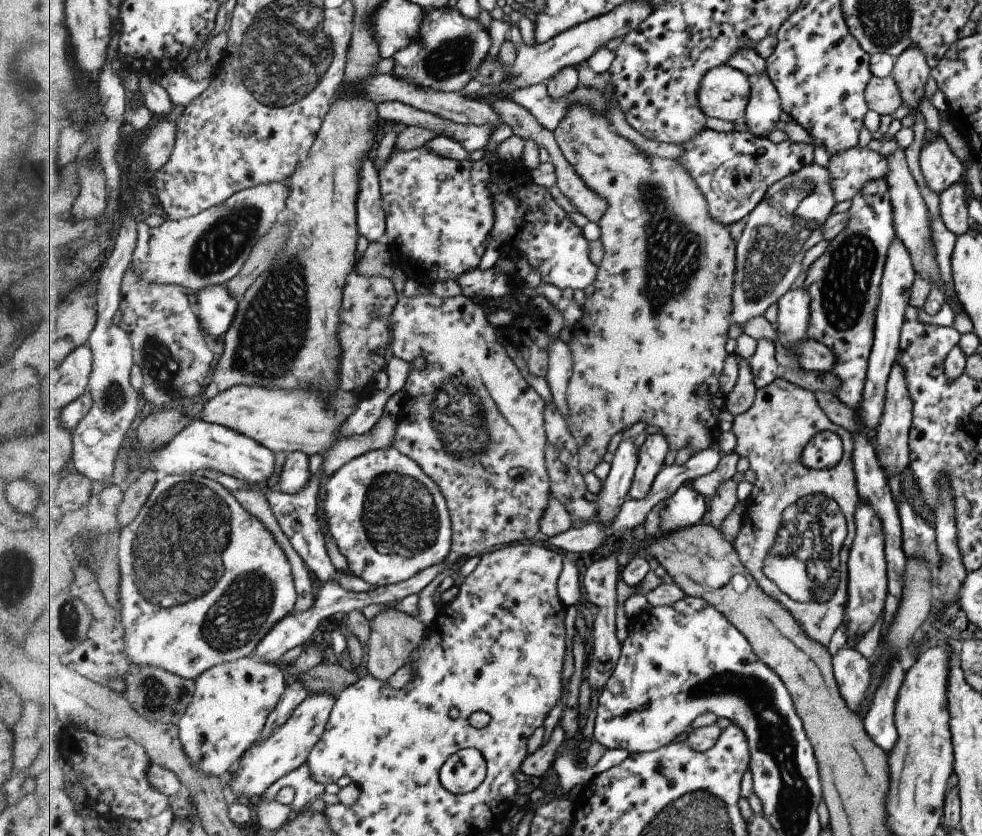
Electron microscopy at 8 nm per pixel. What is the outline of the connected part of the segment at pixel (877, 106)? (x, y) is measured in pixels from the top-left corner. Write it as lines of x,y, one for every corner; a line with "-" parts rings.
873,76
865,88
865,99
870,111
876,111
880,116
889,114
903,104
896,81
891,77

